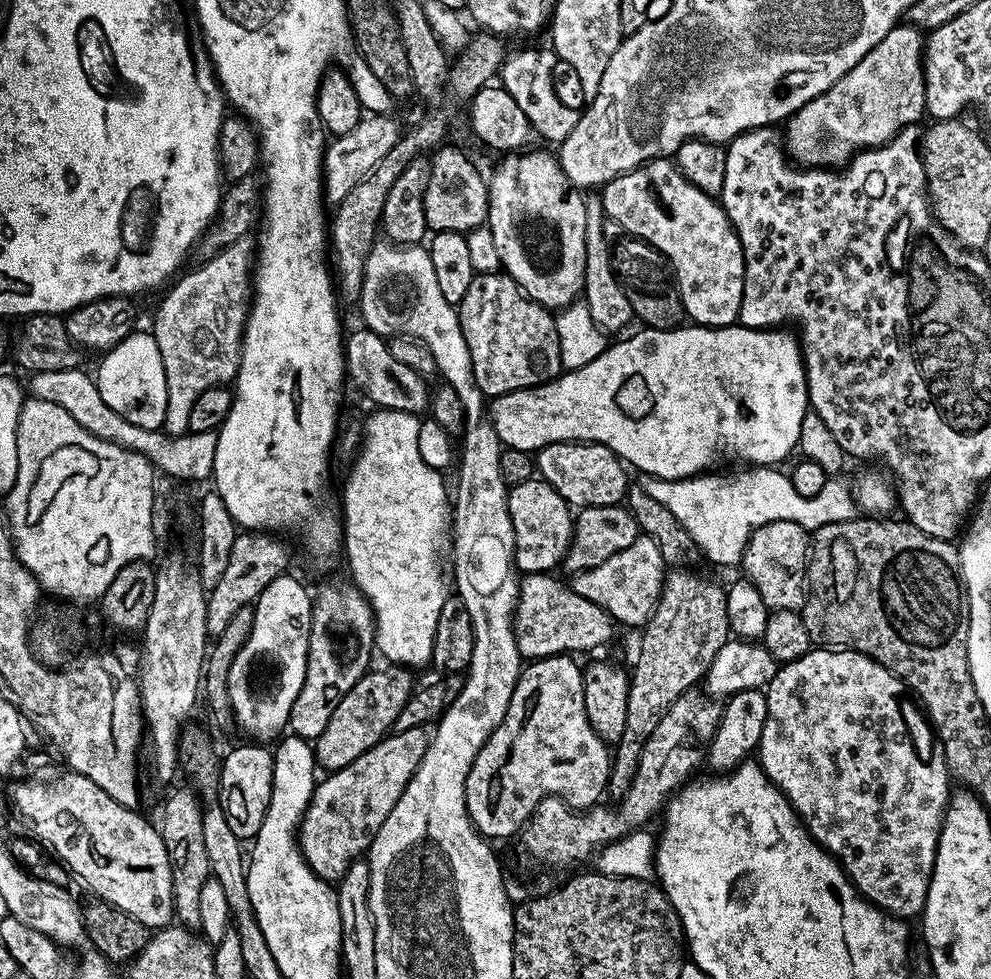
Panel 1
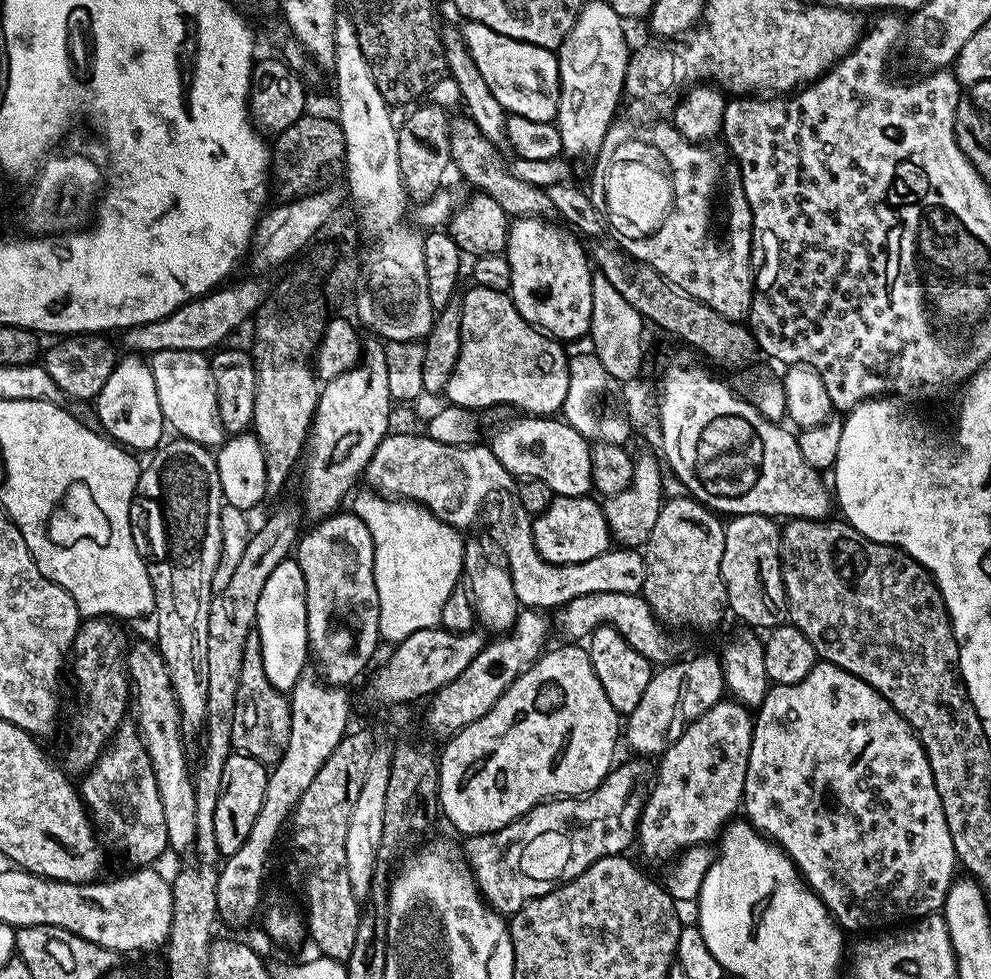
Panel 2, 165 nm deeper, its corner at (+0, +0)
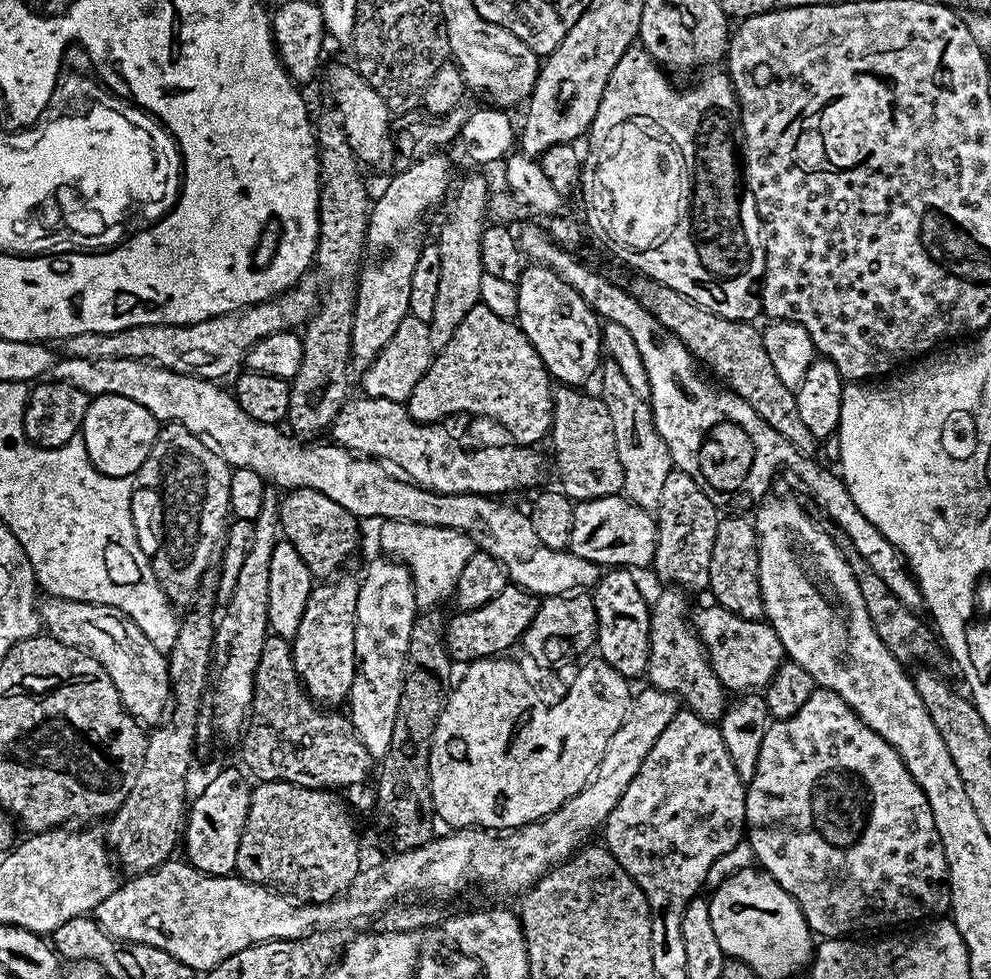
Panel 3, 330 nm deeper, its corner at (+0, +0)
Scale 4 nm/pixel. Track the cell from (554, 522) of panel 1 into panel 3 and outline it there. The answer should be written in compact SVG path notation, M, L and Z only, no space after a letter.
M623 494L579 501L572 509L568 548L578 558L586 558L601 566L615 566L629 570L651 569L656 549L656 517L649 509L639 508L637 504L632 504Z

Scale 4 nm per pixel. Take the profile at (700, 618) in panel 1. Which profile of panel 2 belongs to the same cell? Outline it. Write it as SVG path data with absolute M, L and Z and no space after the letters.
M687 494L665 499L660 508L658 522L654 522L654 530L650 530L650 538L642 549L646 566L642 595L661 624L669 629L712 628L723 618L724 612L726 616L729 611L728 595L722 578L722 550L726 550L724 525L725 521L717 513Z

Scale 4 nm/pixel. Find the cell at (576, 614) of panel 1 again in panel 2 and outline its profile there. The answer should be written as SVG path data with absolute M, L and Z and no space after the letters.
M635 592L582 594L554 612L555 631L557 628L564 635L563 639L568 642L587 641L592 632L602 626L618 630L622 638L626 638L626 642L630 642L630 646L634 646L634 650L638 650L638 654L642 654L642 658L646 658L653 666L667 666L685 655L684 644L676 637L679 635L661 624L654 610L644 601L643 595Z

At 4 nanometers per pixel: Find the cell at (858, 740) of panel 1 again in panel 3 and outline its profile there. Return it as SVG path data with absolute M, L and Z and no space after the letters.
M817 687L814 694L810 694L810 698L806 702L806 706L802 706L802 710L798 710L798 714L794 714L785 720L772 720L766 730L766 738L762 738L762 754L758 754L758 766L754 778L747 781L746 791L744 793L744 811L742 813L744 823L746 825L746 839L748 845L752 847L752 855L755 863L759 865L763 871L772 875L775 880L780 883L782 890L786 890L786 894L790 894L794 898L794 902L798 902L798 906L802 910L802 914L806 918L808 927L813 933L820 938L844 938L849 934L864 934L860 932L872 932L875 928L884 928L880 930L892 930L895 924L904 924L907 920L920 920L923 916L927 918L940 918L949 911L950 908L950 889L948 887L948 863L946 862L946 854L942 846L942 838L938 838L938 826L934 826L934 814L930 810L930 802L926 802L926 794L922 794L922 790L918 786L918 782L914 782L914 778L906 770L906 766L902 762L902 758L887 744L881 736L874 730L870 730L870 726L866 726L866 722L862 722L851 706L844 701L838 694L834 694L829 688Z

